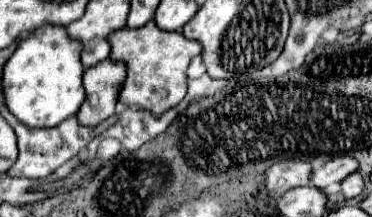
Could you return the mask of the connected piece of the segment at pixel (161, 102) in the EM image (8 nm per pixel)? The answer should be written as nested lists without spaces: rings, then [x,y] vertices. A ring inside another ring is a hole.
[[[152,21],[140,29],[118,29],[108,37],[112,45],[110,59],[126,65],[126,79],[120,87],[118,103],[126,107],[138,107],[142,111],[160,117],[172,105],[178,105],[186,95],[186,67],[194,55],[200,55],[202,45],[186,39],[176,31],[162,31]]]

